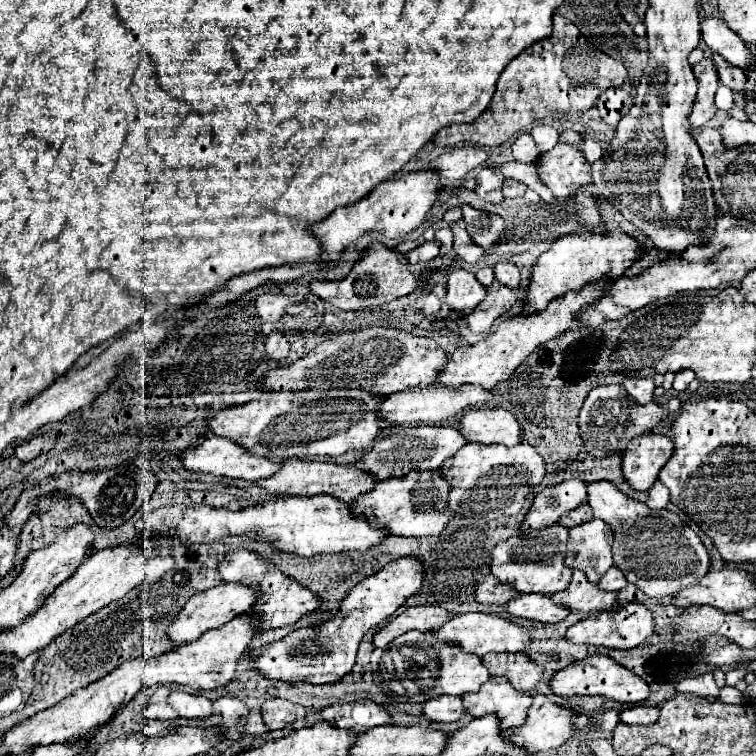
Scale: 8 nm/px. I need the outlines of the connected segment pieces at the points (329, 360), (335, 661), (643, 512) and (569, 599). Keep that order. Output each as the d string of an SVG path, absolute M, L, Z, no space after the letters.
M361 328L355 332L343 332L333 340L325 340L293 364L269 370L257 388L273 392L365 388L369 394L387 396L405 388L425 388L435 384L437 370L441 370L445 362L445 352L431 338L417 338L405 330L393 328Z
M399 558L397 562L391 562L385 566L385 570L381 570L379 574L373 574L365 580L361 580L349 594L345 594L345 598L341 600L341 608L339 612L331 618L321 622L319 626L303 626L299 630L289 632L285 638L255 648L253 650L253 666L255 670L259 670L265 678L269 680L281 680L281 682L309 682L309 684L331 684L341 680L355 664L355 656L357 656L357 648L359 642L363 638L363 634L371 628L375 628L377 624L381 624L385 618L389 618L391 614L397 612L397 608L411 596L415 594L415 590L421 586L421 564L413 558Z
M607 480L587 484L587 504L593 516L607 522L613 530L615 566L625 574L627 582L635 584L647 596L671 596L707 574L709 554L703 542L689 526L679 524L679 516L673 512L649 510L643 502L621 494Z
M573 570L571 582L563 592L557 592L551 596L557 606L567 608L569 612L585 612L585 614L597 614L603 610L609 610L617 598L617 594L603 592L597 584L591 584L581 570Z

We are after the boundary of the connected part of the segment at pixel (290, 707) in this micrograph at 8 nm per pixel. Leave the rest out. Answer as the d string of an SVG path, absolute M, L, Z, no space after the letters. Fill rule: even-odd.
M271 698L263 704L263 720L265 726L269 730L277 730L277 728L285 728L291 722L295 722L297 718L305 716L305 708L301 704L289 702L289 700L281 700L281 698Z

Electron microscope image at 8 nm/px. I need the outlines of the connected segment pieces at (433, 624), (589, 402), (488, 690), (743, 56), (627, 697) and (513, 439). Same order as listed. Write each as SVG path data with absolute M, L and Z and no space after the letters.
M411 606L403 614L395 616L387 626L383 626L375 636L373 636L373 646L375 648L387 648L387 644L409 632L409 630L419 630L419 632L431 632L441 628L451 614L447 614L445 608L439 606Z
M619 384L613 386L597 386L589 392L585 398L581 410L579 410L579 428L583 438L603 438L607 452L623 452L629 440L633 440L639 434L651 432L663 418L663 410L659 404L637 404L629 394L625 394L625 388Z
M489 678L477 692L467 692L461 700L465 712L473 718L495 714L499 718L499 730L509 730L525 722L533 698L529 694L517 694L505 678Z
M709 16L701 22L701 28L703 28L701 36L713 52L721 54L725 60L729 60L729 64L733 64L737 68L749 66L749 58L753 58L751 50L725 24L725 20L721 20L719 16Z
M593 654L587 660L573 662L567 668L555 672L553 678L549 680L549 688L557 696L593 696L597 694L597 696L605 696L605 698L625 702L625 704L639 704L649 696L649 686L645 686L641 678L633 676L631 670L621 668L613 658L603 656L603 654Z
M469 410L457 426L467 442L515 446L521 442L521 428L509 410Z

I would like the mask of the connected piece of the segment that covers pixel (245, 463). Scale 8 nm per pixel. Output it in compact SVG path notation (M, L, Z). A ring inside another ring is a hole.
M207 436L203 442L183 450L181 462L183 462L183 468L189 472L205 472L205 474L213 474L217 478L219 476L241 478L241 480L249 480L249 482L269 478L269 474L273 474L273 470L277 470L277 466L279 466L279 462L271 462L267 458L257 458L255 454L241 450L241 446L237 446L233 440L217 438L217 436Z

